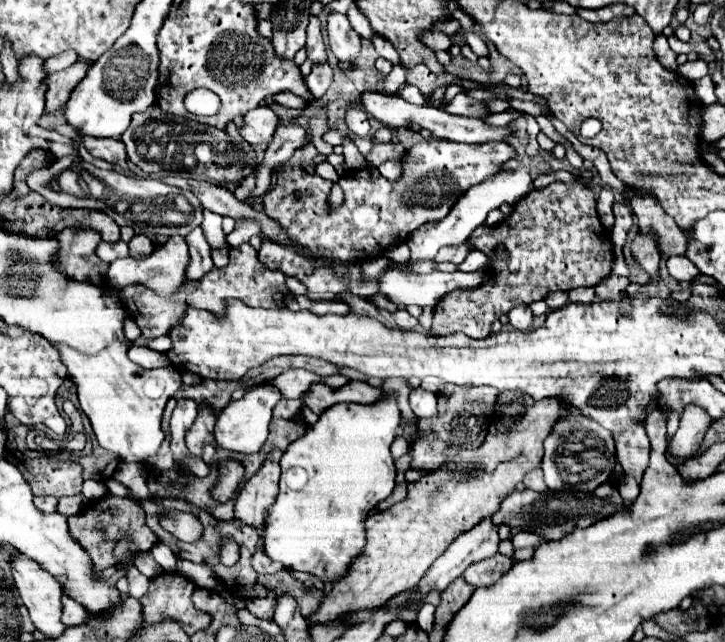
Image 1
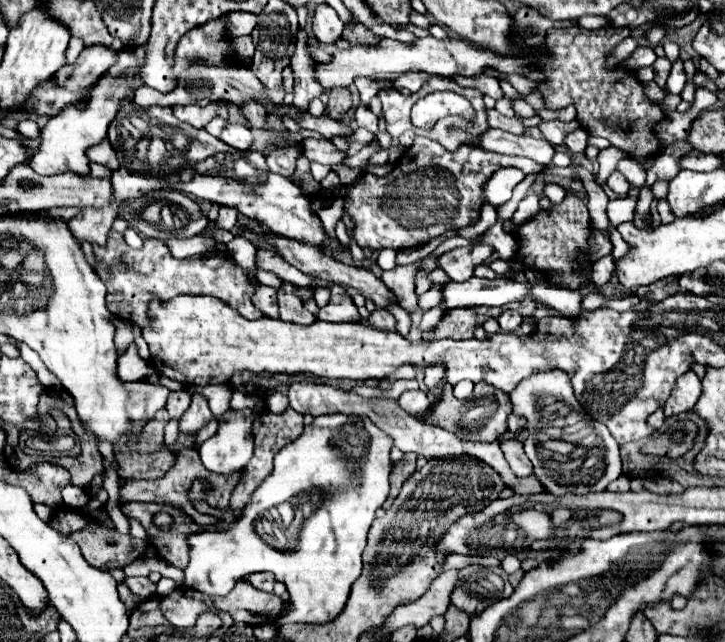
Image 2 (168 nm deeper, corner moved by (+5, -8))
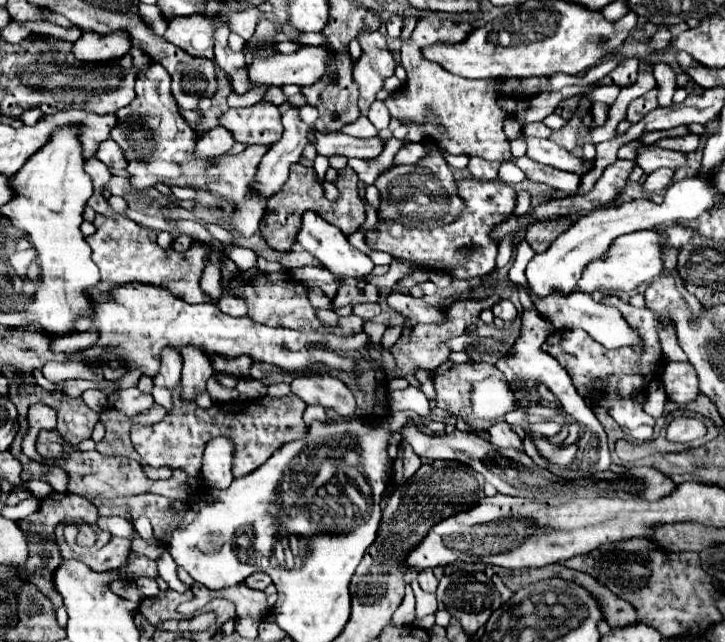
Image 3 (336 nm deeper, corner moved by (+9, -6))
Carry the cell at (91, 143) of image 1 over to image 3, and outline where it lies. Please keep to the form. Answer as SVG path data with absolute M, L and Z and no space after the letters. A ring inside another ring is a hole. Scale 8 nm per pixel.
M106 139L100 143L98 151L96 151L96 157L108 165L108 167L114 167L114 169L126 169L126 155L122 155L122 149L118 147L118 143L114 143L112 139Z

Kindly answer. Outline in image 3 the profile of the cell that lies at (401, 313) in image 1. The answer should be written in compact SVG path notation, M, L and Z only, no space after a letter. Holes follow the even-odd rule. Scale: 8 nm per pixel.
M378 303L374 304L358 304L353 307L353 313L364 317L364 319L372 319L381 313L381 307Z

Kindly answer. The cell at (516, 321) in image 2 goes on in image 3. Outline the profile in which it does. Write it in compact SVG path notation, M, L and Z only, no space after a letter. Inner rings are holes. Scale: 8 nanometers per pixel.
M500 299L500 301L492 307L492 313L494 313L498 319L506 321L506 323L512 323L512 321L516 319L516 315L518 315L516 307L514 307L508 299Z

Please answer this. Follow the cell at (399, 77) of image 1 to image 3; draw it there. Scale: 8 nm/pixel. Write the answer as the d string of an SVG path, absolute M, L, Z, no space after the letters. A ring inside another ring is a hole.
M426 17L418 19L418 25L412 33L412 41L402 43L402 67L408 73L406 87L398 93L392 93L384 103L390 109L392 117L398 117L404 125L406 119L422 123L422 129L436 139L452 155L478 155L486 161L508 161L510 159L510 141L504 133L504 119L508 113L498 105L500 97L534 97L550 91L548 77L530 77L530 79L464 79L448 73L440 63L424 59L422 51L434 43L454 45L466 39L474 31L472 23L452 23L450 19ZM422 65L422 67L420 67ZM428 111L434 115L436 123L444 127L444 133L436 131L434 125L426 121Z

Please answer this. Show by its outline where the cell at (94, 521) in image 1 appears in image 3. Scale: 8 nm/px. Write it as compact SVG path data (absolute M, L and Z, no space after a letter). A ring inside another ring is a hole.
M112 537L112 541L108 545L104 545L94 557L84 559L84 563L92 571L112 571L112 569L118 569L120 565L126 563L128 551L130 551L130 541L120 539L120 537Z

